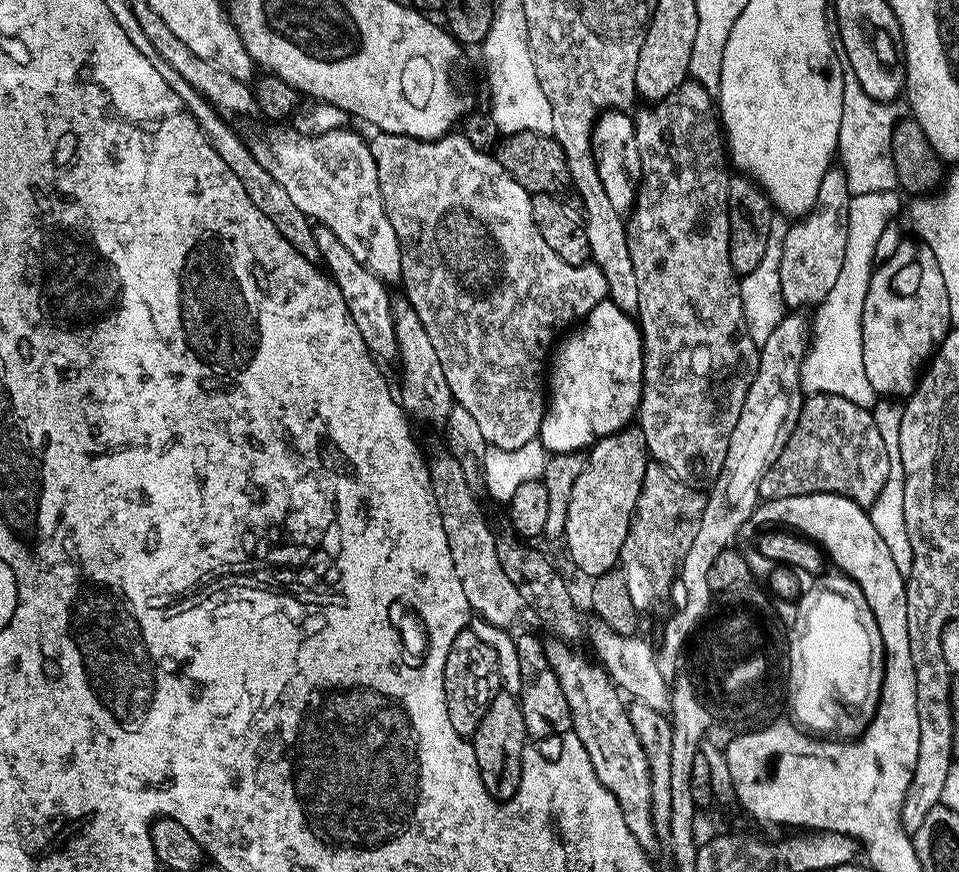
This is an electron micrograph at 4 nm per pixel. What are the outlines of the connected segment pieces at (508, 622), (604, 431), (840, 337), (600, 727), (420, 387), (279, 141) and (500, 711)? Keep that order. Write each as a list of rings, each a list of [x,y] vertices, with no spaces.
[[[448,450],[441,456],[431,457],[428,473],[434,490],[434,502],[438,502],[438,514],[442,516],[442,530],[446,530],[446,542],[450,546],[450,558],[454,558],[456,576],[466,590],[468,607],[479,619],[493,624],[495,628],[511,629],[512,623],[525,607],[518,594],[518,586],[506,578],[502,562],[498,562],[498,546],[493,525],[488,525],[480,509],[478,496],[470,490],[462,469]]]
[[[607,299],[598,302],[572,331],[555,345],[550,356],[550,395],[538,437],[548,454],[591,449],[597,440],[629,427],[640,406],[644,338],[639,323]]]
[[[878,190],[878,194],[851,197],[842,270],[825,300],[815,309],[816,317],[813,315],[810,320],[810,343],[800,375],[800,385],[805,393],[834,394],[867,409],[871,409],[878,399],[874,386],[870,386],[870,378],[866,378],[866,366],[862,366],[862,310],[866,306],[866,290],[876,264],[878,238],[887,224],[902,212],[899,195],[901,193],[896,190]]]
[[[552,638],[545,643],[544,653],[550,666],[554,666],[554,674],[558,674],[558,683],[562,685],[562,694],[566,694],[566,706],[570,706],[572,731],[576,733],[582,746],[586,746],[586,754],[594,766],[594,774],[598,774],[598,778],[606,786],[606,790],[610,790],[610,794],[614,794],[614,798],[622,810],[622,818],[626,818],[626,826],[630,826],[630,834],[634,834],[638,846],[642,846],[644,852],[655,854],[659,848],[662,848],[662,842],[656,837],[656,830],[652,825],[650,766],[646,762],[646,750],[642,750],[642,742],[628,717],[625,697],[599,663],[592,658],[587,660],[576,649],[576,646],[569,646],[559,638]]]
[[[400,294],[393,299],[392,317],[394,338],[398,338],[398,365],[404,371],[404,393],[399,393],[398,399],[413,421],[425,420],[428,424],[444,426],[454,401],[450,385],[446,383],[446,374],[442,374],[442,362],[438,362],[434,342],[430,342],[430,334],[426,334],[426,326],[422,326],[422,318],[418,318],[418,310],[412,308],[407,295]]]
[[[272,126],[268,132],[268,140],[260,140],[257,144],[253,143],[251,150],[256,155],[256,161],[276,179],[278,186],[282,186],[286,189],[286,194],[290,194],[294,206],[298,206],[298,210],[302,210],[302,214],[306,214],[309,220],[315,222],[319,227],[334,230],[334,238],[338,238],[338,242],[342,242],[342,246],[346,246],[346,250],[350,250],[350,254],[354,254],[354,258],[358,258],[358,262],[362,262],[362,266],[366,266],[366,270],[373,272],[386,285],[399,285],[404,275],[400,243],[398,242],[398,234],[394,234],[394,226],[390,226],[390,218],[386,218],[386,206],[382,202],[382,190],[378,186],[378,166],[374,166],[372,146],[367,139],[363,140],[358,133],[351,132],[350,129],[351,127],[345,126],[338,130],[330,130],[321,136],[311,136],[309,140],[296,140],[296,144],[288,144],[288,148],[292,148],[292,160],[288,160],[286,164],[284,162],[284,126]]]
[[[497,692],[494,702],[490,702],[486,714],[482,714],[482,722],[478,722],[476,732],[470,739],[478,758],[478,770],[485,793],[497,802],[517,799],[519,792],[516,791],[524,776],[524,743],[530,740],[519,699],[511,692]]]

